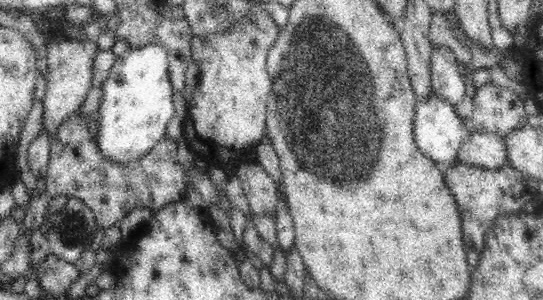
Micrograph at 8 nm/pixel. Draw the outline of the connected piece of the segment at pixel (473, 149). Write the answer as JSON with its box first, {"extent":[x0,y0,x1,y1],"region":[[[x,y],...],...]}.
{"extent":[453,131,509,170],"region":[[[471,131],[453,163],[469,163],[491,170],[509,165],[505,138],[496,133]]]}

